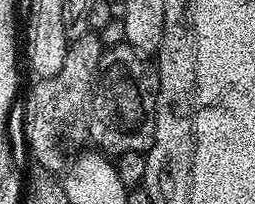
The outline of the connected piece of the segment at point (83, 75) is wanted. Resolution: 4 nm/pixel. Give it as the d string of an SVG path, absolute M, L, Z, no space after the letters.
M89 30L82 38L69 43L62 70L53 76L37 79L28 96L23 97L27 151L31 159L36 159L35 163L47 172L63 173L73 157L89 143L88 117L92 114L92 93L96 91L100 60L105 51L99 35Z

